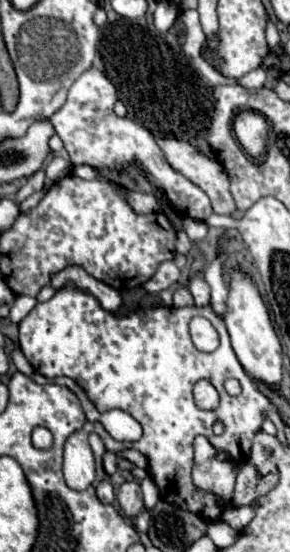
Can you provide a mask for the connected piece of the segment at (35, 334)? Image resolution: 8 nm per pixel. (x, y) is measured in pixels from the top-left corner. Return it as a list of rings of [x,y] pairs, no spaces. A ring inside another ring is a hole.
[[[73,285],[63,287],[61,291],[57,291],[57,295],[53,299],[49,299],[47,303],[37,303],[33,307],[33,311],[19,323],[19,345],[23,355],[29,359],[29,363],[33,365],[33,369],[41,375],[45,375],[47,379],[55,379],[55,377],[71,377],[79,383],[79,387],[85,389],[87,397],[93,401],[93,405],[97,407],[97,411],[109,411],[109,409],[121,409],[125,413],[129,413],[131,417],[135,417],[141,427],[143,427],[143,437],[135,443],[119,443],[115,441],[105,427],[97,421],[97,423],[85,423],[85,429],[91,433],[95,431],[103,443],[107,451],[119,453],[125,449],[137,449],[143,455],[149,457],[149,475],[153,477],[153,481],[157,483],[161,497],[165,501],[169,501],[175,507],[187,509],[191,513],[201,515],[203,519],[219,519],[223,505],[219,503],[217,497],[201,493],[193,487],[191,483],[191,467],[193,467],[193,439],[195,435],[205,435],[209,437],[209,441],[213,443],[213,447],[221,449],[225,455],[229,455],[235,461],[247,461],[249,451],[251,451],[251,441],[253,435],[261,429],[261,423],[265,419],[265,413],[271,409],[271,401],[265,397],[265,393],[245,375],[241,363],[237,361],[233,349],[231,349],[231,341],[229,341],[229,333],[225,329],[225,321],[223,317],[219,317],[211,305],[205,307],[157,307],[157,309],[145,309],[139,313],[131,313],[127,317],[117,317],[113,313],[107,313],[105,309],[101,309],[101,305],[97,303],[95,297],[75,289]],[[193,315],[205,315],[205,319],[209,319],[213,323],[213,327],[217,329],[217,333],[221,335],[221,345],[217,351],[213,353],[201,353],[195,349],[195,345],[189,339],[189,321]],[[209,377],[211,383],[215,385],[215,389],[221,395],[221,405],[215,411],[201,411],[197,409],[197,405],[193,403],[193,385],[203,379]],[[235,377],[241,381],[243,393],[239,397],[229,397],[227,391],[223,389],[223,383]],[[215,423],[223,423],[223,435],[213,435],[213,425]]]

